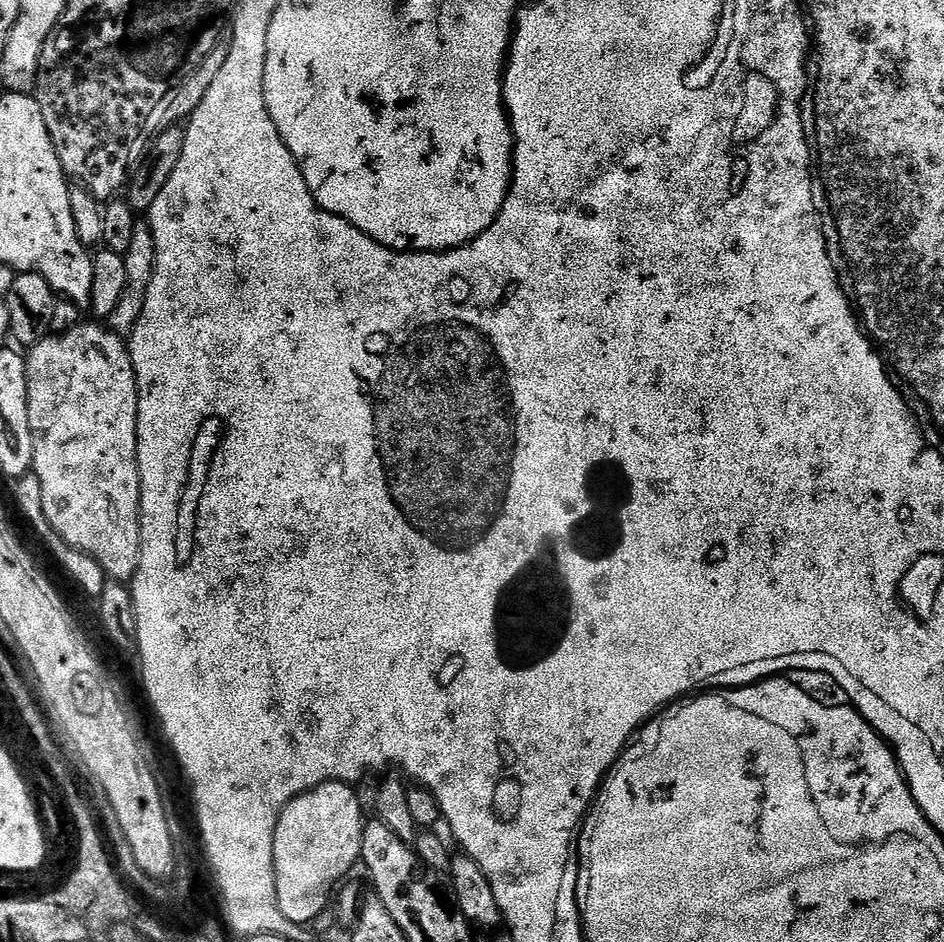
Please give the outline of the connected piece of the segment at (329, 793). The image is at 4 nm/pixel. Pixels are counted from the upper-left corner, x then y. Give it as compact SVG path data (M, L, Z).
M329 780L328 783L319 784L301 796L295 796L285 806L274 830L272 869L276 875L278 906L282 914L290 918L290 922L308 926L312 919L322 914L324 908L329 907L330 897L337 891L338 885L349 875L352 865L361 861L365 823L366 815L359 808L355 787L348 782Z

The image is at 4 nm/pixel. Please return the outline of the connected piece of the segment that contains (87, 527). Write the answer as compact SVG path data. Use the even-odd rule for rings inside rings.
M81 322L68 333L47 336L38 342L26 356L26 382L28 383L28 417L32 431L32 467L42 486L42 506L50 526L72 548L85 552L96 561L105 577L128 582L140 569L140 471L136 457L136 427L138 426L138 394L136 393L136 371L132 365L132 353L125 337L100 322Z

